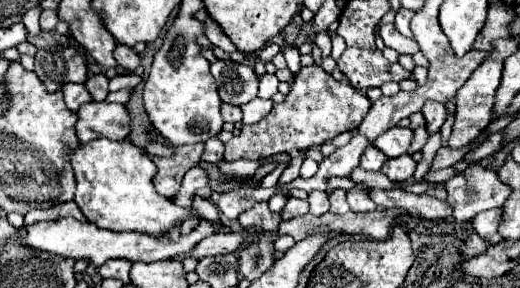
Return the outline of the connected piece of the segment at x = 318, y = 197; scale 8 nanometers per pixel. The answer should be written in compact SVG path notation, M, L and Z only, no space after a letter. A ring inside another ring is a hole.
M326 191L308 193L308 203L310 203L310 213L314 213L314 215L322 215L322 213L326 213L330 209Z

